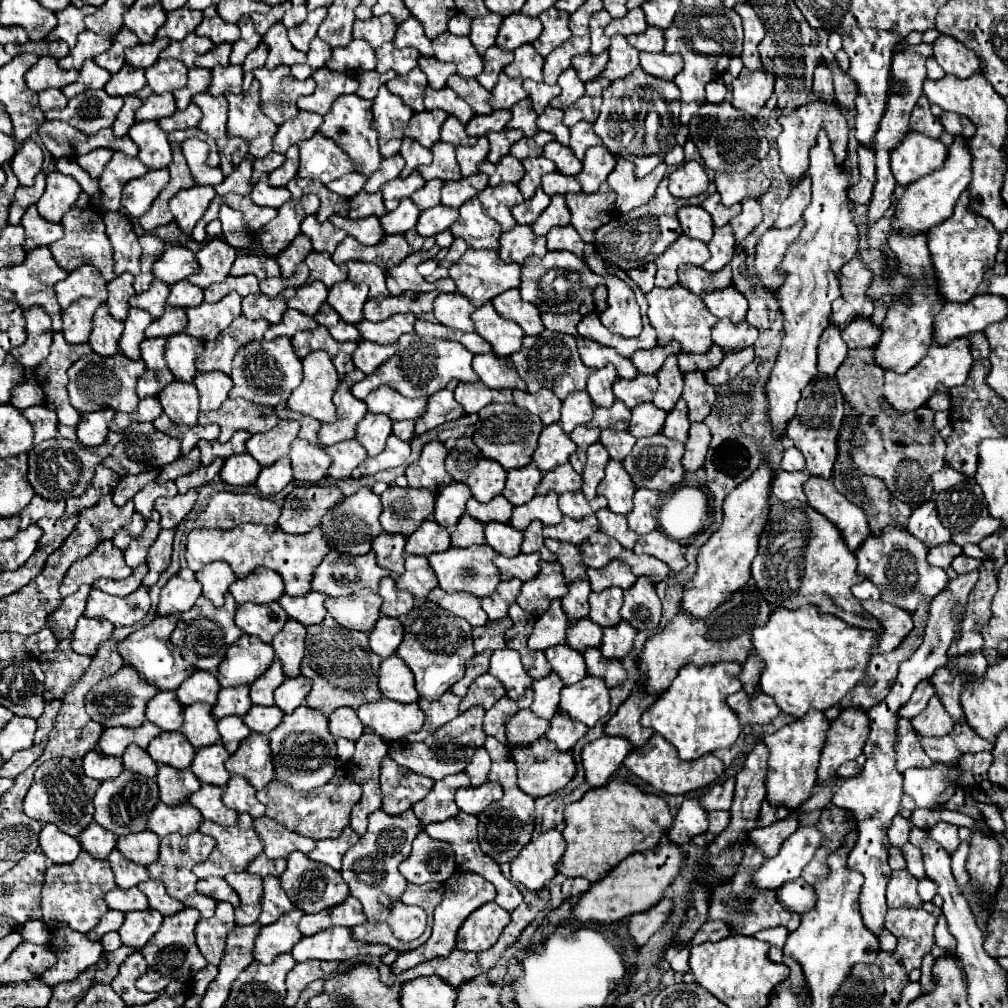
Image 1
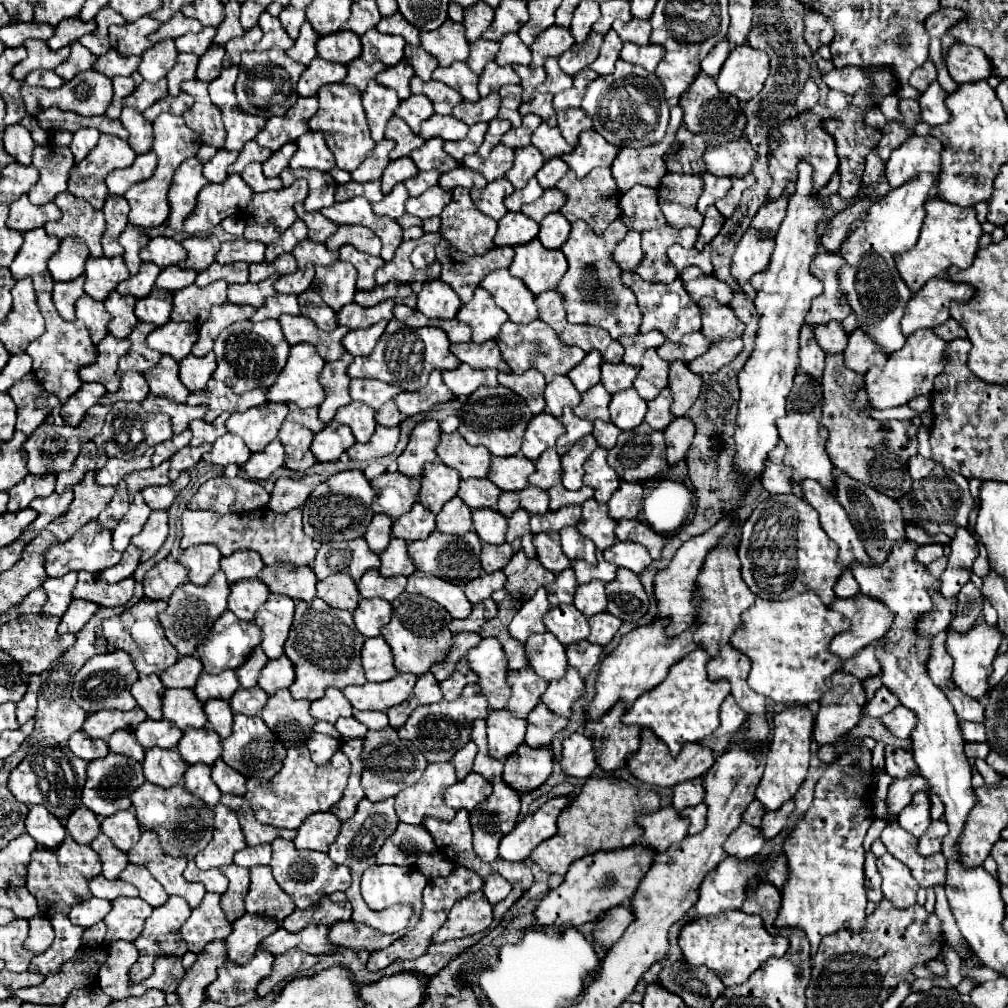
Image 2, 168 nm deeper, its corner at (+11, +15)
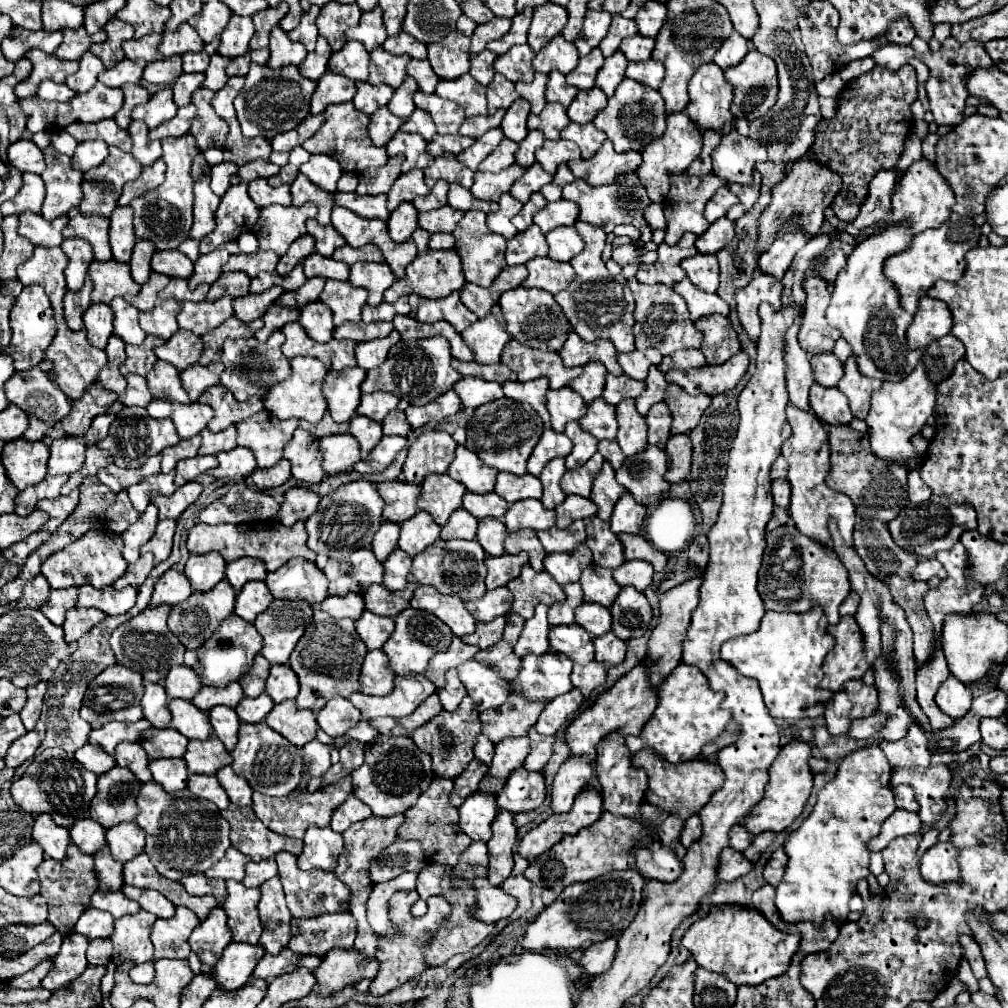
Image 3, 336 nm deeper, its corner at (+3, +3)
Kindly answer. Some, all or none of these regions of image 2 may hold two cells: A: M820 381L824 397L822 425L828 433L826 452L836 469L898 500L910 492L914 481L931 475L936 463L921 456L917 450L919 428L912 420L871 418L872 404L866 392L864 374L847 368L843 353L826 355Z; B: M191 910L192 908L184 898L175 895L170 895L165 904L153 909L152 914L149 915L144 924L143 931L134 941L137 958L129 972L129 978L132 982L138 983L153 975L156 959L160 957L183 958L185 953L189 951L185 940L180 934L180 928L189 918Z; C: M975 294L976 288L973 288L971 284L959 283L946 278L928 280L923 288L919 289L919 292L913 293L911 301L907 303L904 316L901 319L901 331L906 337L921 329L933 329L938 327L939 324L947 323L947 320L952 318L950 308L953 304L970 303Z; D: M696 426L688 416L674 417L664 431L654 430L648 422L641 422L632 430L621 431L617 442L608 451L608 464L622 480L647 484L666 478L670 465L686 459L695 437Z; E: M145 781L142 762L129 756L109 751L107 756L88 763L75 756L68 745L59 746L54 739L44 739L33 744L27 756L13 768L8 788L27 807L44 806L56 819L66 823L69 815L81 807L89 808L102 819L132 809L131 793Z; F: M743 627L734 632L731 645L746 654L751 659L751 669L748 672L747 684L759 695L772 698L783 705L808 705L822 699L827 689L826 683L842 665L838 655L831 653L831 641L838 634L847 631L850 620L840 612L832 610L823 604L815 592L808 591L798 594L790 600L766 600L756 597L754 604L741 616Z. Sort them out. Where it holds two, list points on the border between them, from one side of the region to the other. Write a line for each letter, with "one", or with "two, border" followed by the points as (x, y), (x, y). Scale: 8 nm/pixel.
A: two, border (919, 454), (915, 454), (907, 463), (907, 470), (913, 481)
B: one
C: one
D: two, border (664, 431), (665, 456), (670, 464)
E: two, border (88, 763), (85, 771), (84, 786), (81, 792), (81, 801), (84, 806)
F: one

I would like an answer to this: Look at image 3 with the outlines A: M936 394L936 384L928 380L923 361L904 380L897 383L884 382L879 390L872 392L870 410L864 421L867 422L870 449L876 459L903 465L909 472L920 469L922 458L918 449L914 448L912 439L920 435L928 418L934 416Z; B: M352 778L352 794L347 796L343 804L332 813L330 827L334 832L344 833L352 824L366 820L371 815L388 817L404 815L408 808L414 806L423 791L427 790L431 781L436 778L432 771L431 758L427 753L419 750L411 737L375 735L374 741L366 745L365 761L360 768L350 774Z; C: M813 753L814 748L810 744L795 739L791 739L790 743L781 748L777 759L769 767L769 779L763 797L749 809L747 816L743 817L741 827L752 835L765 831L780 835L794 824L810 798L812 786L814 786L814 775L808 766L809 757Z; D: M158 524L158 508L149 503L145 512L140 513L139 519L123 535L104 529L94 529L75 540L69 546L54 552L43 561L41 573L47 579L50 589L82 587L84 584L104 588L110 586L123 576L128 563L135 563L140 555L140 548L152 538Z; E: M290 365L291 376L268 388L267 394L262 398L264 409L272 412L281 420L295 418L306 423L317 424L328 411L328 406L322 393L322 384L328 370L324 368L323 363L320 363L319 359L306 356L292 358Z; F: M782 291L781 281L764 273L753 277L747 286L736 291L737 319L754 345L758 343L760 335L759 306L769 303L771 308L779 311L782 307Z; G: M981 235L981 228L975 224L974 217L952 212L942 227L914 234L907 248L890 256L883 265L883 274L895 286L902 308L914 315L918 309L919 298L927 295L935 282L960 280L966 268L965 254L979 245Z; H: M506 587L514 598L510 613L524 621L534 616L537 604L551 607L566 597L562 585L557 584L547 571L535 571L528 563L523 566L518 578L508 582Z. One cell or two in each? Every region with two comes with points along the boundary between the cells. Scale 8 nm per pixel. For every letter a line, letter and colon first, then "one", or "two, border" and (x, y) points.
A: one
B: two, border (352, 792), (363, 803), (372, 814)
C: one
D: two, border (122, 535), (123, 547), (121, 555), (128, 562)
E: one
F: one
G: one
H: one

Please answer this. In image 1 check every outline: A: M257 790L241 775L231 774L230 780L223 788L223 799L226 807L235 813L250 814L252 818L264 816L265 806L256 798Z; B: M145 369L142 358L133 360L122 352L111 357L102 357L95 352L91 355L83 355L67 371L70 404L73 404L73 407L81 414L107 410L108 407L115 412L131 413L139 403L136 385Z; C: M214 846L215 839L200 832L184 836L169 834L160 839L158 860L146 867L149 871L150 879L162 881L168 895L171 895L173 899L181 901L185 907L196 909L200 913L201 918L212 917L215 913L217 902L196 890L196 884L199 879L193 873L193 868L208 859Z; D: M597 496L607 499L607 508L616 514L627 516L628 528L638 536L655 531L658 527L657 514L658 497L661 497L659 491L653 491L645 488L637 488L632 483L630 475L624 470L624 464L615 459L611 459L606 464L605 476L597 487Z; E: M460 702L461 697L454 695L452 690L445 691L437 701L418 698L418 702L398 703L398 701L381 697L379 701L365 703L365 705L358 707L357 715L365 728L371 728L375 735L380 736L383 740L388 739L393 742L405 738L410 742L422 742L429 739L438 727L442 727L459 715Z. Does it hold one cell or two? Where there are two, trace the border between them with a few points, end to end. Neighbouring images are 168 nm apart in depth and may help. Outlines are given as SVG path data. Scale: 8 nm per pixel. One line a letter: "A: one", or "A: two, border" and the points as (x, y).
A: one
B: one
C: one
D: two, border (636, 487), (632, 496), (632, 507), (628, 511), (628, 515)
E: two, border (418, 702), (419, 708), (424, 713), (423, 723), (418, 730), (412, 731), (404, 737)

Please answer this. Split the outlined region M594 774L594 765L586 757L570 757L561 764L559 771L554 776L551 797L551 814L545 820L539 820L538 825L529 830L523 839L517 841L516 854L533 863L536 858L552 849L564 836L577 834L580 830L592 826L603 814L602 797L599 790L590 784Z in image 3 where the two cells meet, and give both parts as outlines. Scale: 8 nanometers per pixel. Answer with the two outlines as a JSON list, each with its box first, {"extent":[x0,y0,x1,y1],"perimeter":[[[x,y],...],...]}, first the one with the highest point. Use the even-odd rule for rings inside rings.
[{"extent":[551,757,594,815],"perimeter":[[[570,757],[561,764],[554,776],[551,797],[551,812],[562,815],[572,810],[577,794],[590,784],[594,765],[586,757]]]},{"extent":[516,784,603,863],"perimeter":[[[591,784],[587,785],[577,797],[573,803],[572,810],[562,815],[551,814],[545,820],[539,820],[538,825],[534,826],[532,830],[529,830],[527,834],[523,836],[523,839],[517,841],[516,854],[526,858],[528,862],[533,863],[536,858],[542,856],[545,852],[552,849],[558,842],[562,841],[564,836],[577,834],[580,830],[592,826],[594,822],[597,822],[603,814],[602,797],[599,790],[595,790]]]}]

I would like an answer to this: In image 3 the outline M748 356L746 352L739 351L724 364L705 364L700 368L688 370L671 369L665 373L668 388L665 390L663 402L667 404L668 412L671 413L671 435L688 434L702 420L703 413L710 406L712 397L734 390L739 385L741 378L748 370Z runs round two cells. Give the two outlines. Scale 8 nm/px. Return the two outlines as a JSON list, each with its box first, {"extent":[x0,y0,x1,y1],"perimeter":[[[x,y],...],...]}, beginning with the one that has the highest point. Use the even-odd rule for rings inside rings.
[{"extent":[665,351,748,395],"perimeter":[[[739,351],[724,364],[705,364],[688,370],[671,369],[665,373],[668,385],[681,387],[688,395],[722,395],[734,390],[748,370],[748,356]]]},{"extent":[663,384,711,435],"perimeter":[[[675,384],[668,385],[663,402],[667,404],[672,417],[671,435],[691,433],[702,420],[711,401],[709,395],[691,396]]]}]

